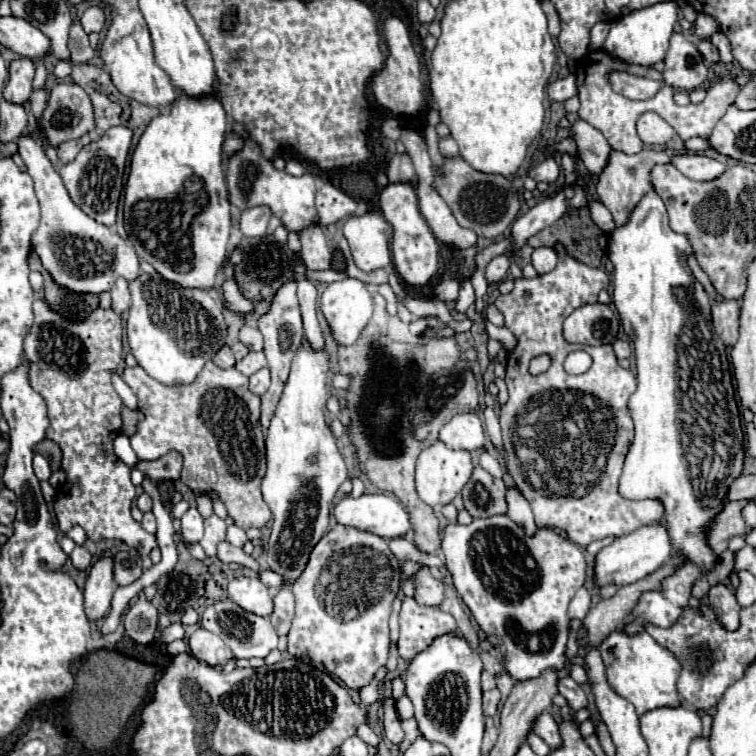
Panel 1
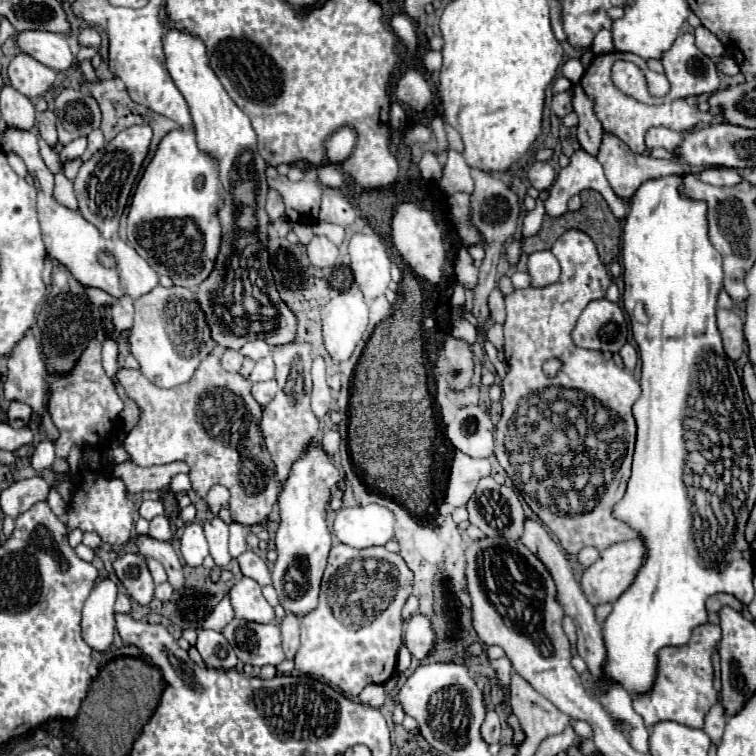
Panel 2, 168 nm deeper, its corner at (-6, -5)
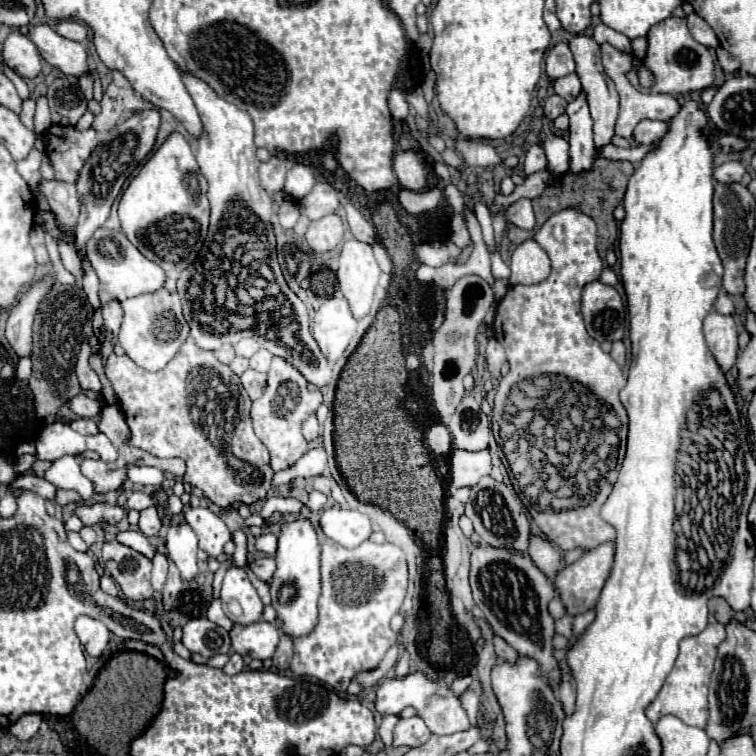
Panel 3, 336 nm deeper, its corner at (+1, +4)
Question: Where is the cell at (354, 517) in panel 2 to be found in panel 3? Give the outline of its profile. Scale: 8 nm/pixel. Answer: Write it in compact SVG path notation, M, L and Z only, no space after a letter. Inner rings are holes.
M341 506L327 508L321 514L319 522L325 536L345 548L359 546L373 532L373 524L367 514L351 508L341 508Z

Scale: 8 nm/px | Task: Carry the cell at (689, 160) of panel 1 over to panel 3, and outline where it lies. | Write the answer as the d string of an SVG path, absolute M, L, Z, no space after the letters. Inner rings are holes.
M723 162L719 166L713 168L713 178L717 182L725 182L725 184L731 184L731 182L739 182L741 176L743 176L745 168L741 162Z

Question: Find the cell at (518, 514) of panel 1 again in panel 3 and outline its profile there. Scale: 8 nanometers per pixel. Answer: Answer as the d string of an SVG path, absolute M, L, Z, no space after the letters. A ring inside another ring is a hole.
M531 534L529 536L529 556L537 564L543 574L555 582L559 570L561 570L561 552L559 548L545 536Z

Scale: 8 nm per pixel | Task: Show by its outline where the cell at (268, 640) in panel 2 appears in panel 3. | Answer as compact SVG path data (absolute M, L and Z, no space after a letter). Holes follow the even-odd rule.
M253 622L249 626L233 624L229 630L233 650L241 656L257 658L257 660L267 660L275 654L277 642L279 642L279 630L273 622Z

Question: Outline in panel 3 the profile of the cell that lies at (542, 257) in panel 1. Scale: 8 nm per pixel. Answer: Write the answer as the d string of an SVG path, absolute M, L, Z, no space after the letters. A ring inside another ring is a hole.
M533 238L519 244L511 254L511 284L539 284L549 274L549 254Z

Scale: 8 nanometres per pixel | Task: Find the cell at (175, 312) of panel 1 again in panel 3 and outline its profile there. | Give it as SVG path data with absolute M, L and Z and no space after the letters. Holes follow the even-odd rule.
M165 288L153 294L141 294L129 298L123 304L125 318L119 330L119 344L125 354L143 370L159 372L175 358L181 344L189 338L189 324L181 310L181 296L177 292L169 292Z

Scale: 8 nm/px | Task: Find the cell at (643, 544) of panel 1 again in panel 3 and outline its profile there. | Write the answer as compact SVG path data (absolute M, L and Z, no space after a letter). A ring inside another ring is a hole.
M605 542L605 544L599 544L597 548L593 550L587 550L577 562L565 566L557 578L555 578L555 588L567 608L567 614L581 614L589 608L593 608L597 604L597 598L603 590L603 584L607 582L609 574L611 574L611 566L613 566L613 556L615 556L615 544L613 542Z

